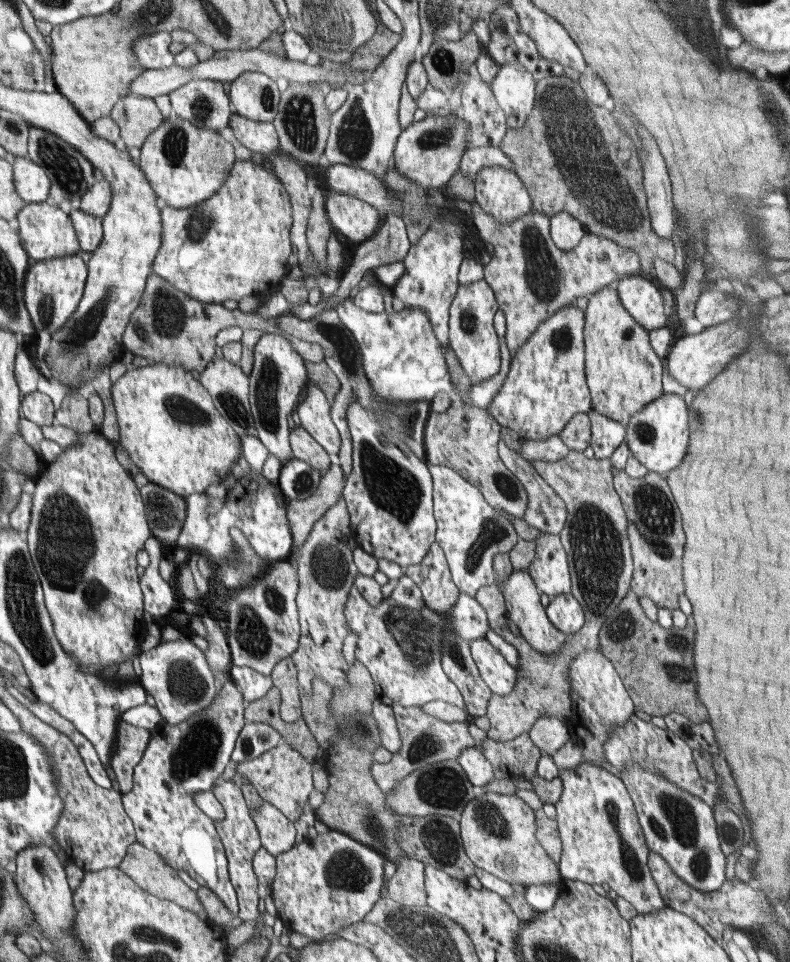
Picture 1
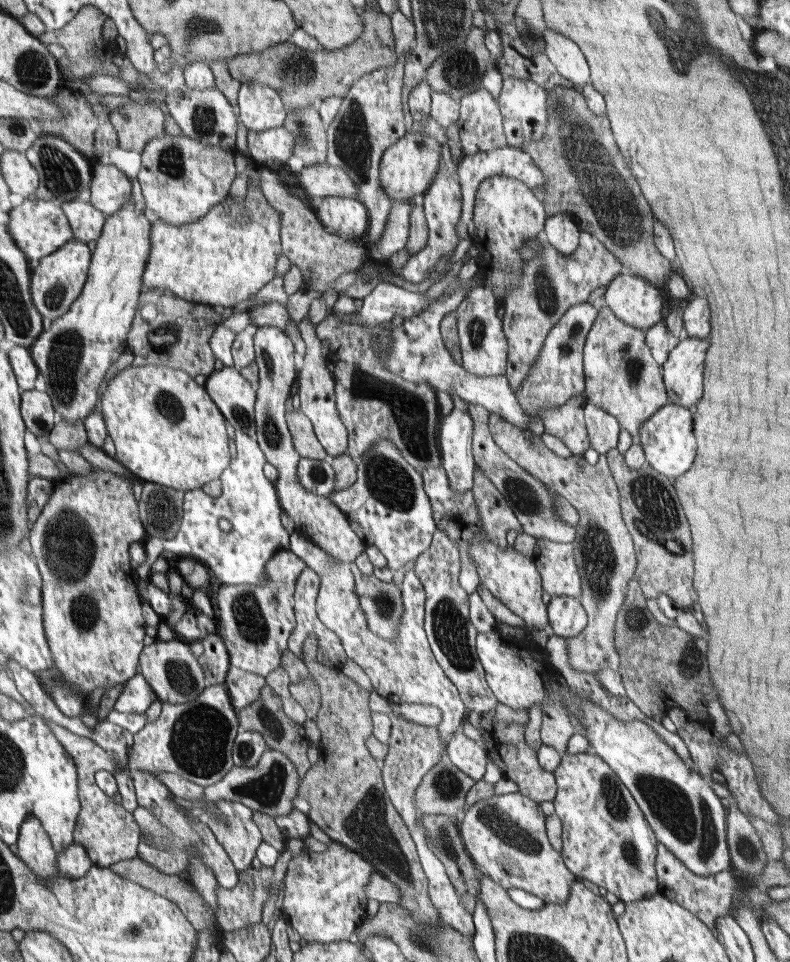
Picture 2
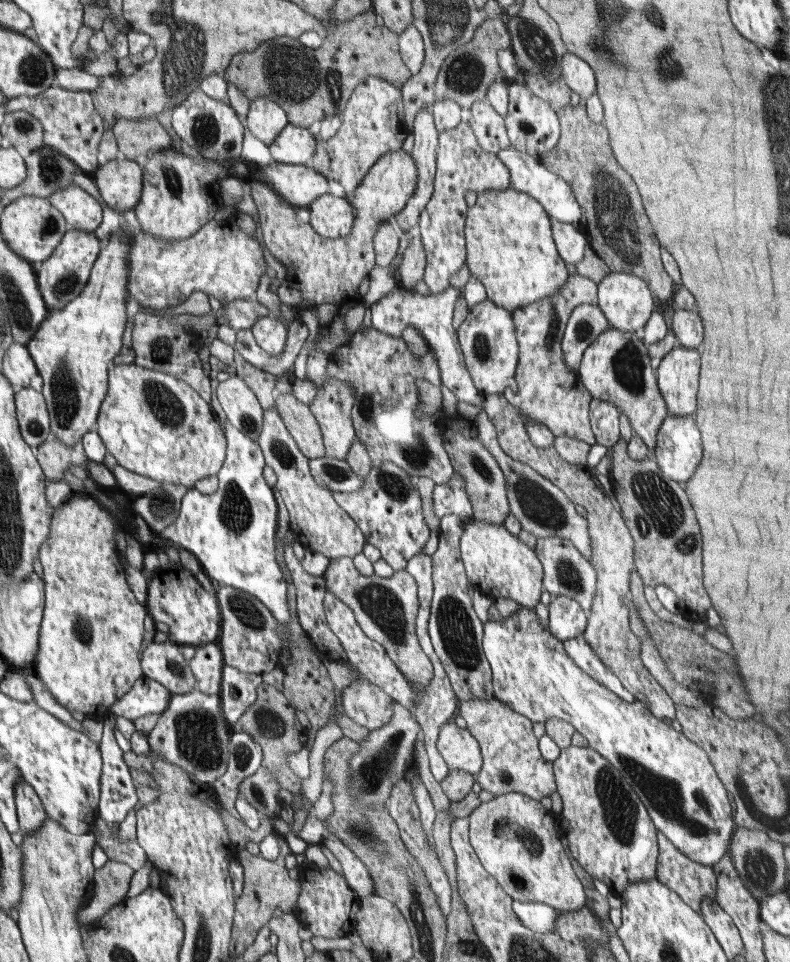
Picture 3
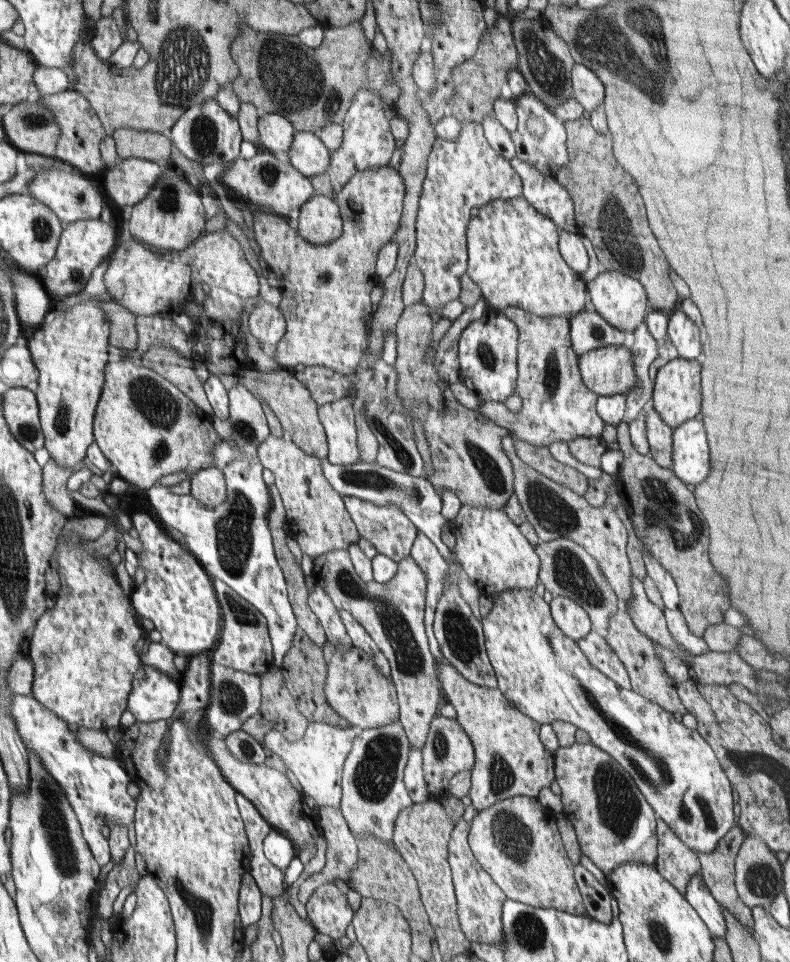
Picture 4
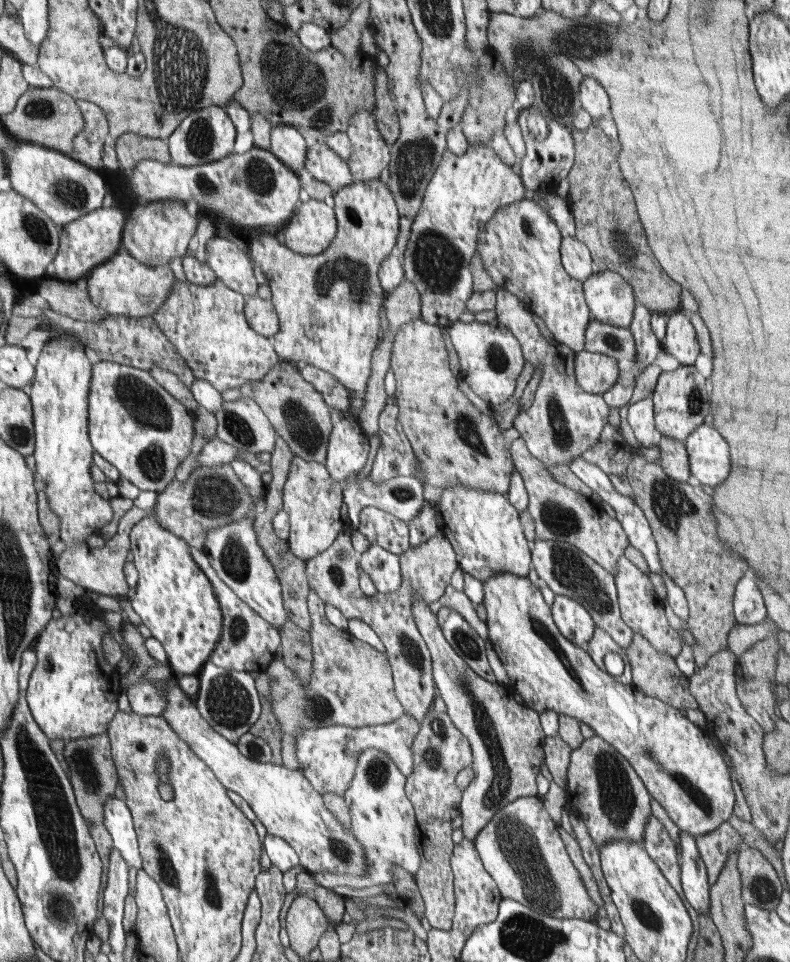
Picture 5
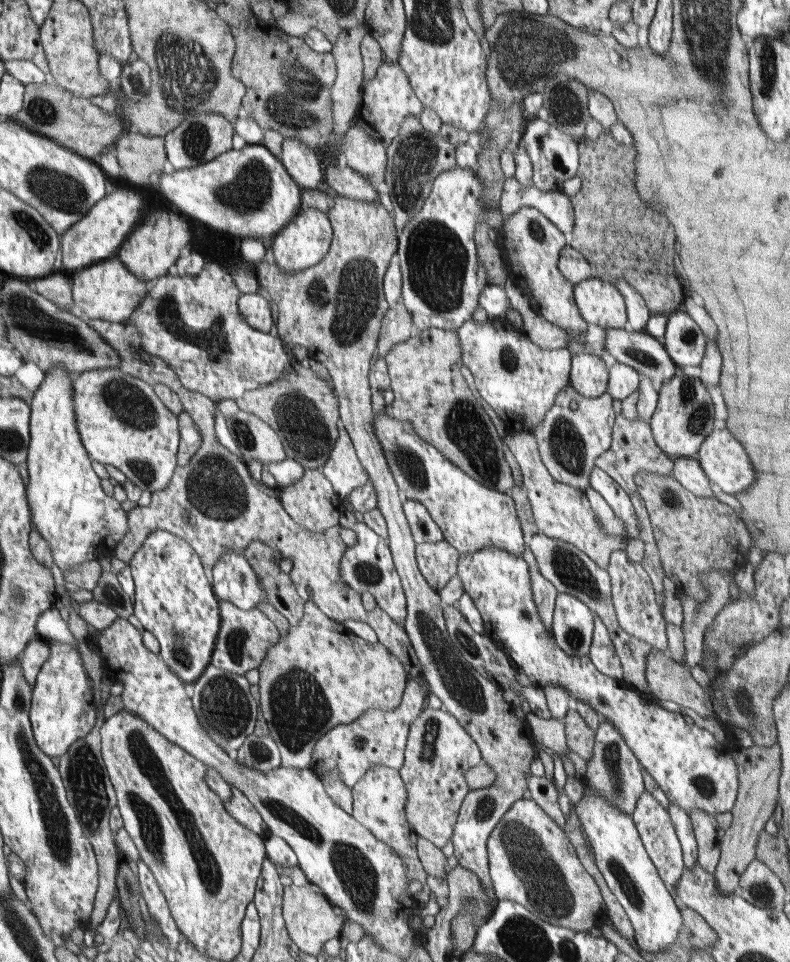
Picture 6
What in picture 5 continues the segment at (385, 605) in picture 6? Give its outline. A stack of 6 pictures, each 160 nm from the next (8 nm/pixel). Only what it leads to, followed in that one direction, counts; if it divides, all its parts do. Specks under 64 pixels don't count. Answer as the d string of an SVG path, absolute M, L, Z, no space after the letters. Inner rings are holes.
M374 543L359 555L359 568L370 577L377 592L388 594L399 590L402 584L399 555L392 554Z

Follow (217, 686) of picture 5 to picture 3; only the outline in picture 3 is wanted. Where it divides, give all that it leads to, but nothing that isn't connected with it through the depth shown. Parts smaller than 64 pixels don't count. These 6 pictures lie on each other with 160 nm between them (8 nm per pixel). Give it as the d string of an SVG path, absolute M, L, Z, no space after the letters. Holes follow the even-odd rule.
M224 665L222 670L220 700L223 702L224 719L234 726L244 712L256 702L258 686L262 675L240 672L239 669Z

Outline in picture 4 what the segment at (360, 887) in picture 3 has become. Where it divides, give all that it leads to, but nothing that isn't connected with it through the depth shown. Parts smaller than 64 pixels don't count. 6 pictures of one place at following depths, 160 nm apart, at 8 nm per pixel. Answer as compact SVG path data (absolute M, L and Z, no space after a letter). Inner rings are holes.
M338 807L319 808L320 830L327 840L326 864L319 873L304 880L298 889L298 900L306 904L314 891L325 883L335 883L336 878L349 880L350 871L359 862L359 848L354 834Z

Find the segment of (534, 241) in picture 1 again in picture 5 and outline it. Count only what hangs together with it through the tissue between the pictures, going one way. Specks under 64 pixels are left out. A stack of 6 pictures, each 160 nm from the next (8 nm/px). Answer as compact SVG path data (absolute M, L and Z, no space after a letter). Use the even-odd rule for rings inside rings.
M496 290L497 304L494 310L497 314L496 320L514 333L521 344L523 357L526 362L534 365L535 373L538 367L543 370L532 404L526 410L519 410L514 417L513 427L526 442L532 456L547 466L557 464L568 466L577 456L581 457L583 452L598 445L603 428L608 424L610 408L603 395L588 394L580 388L574 371L576 352L555 339L553 343L548 343L532 320L533 314L510 293Z

